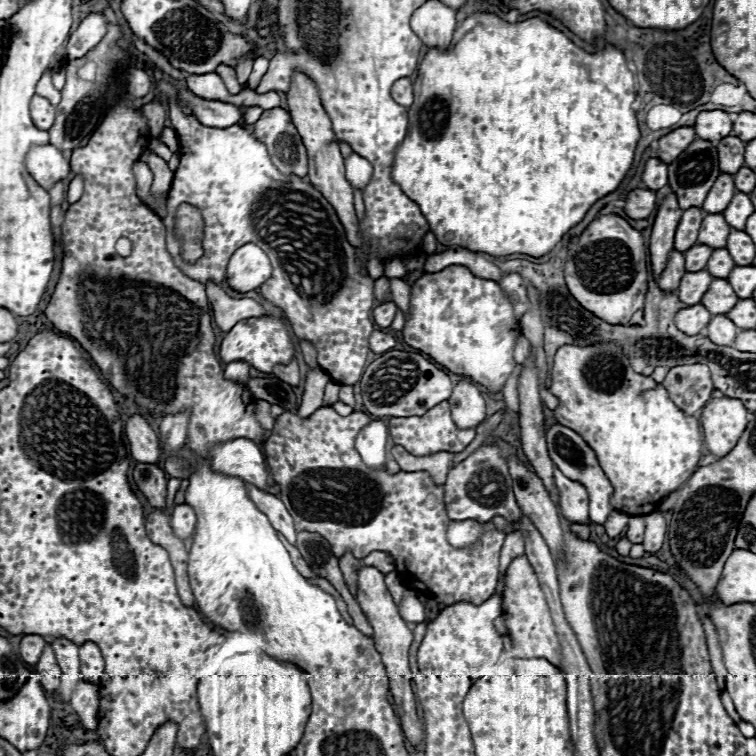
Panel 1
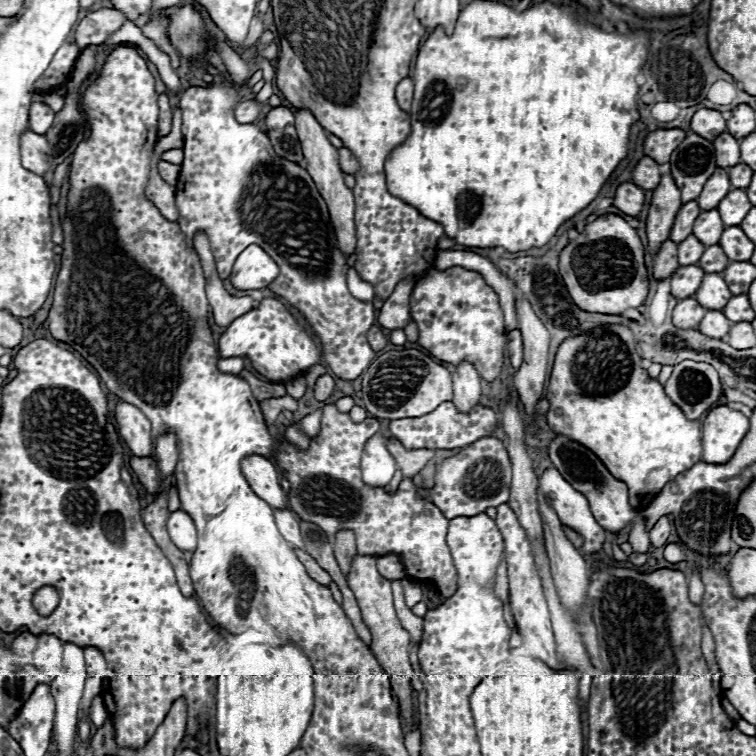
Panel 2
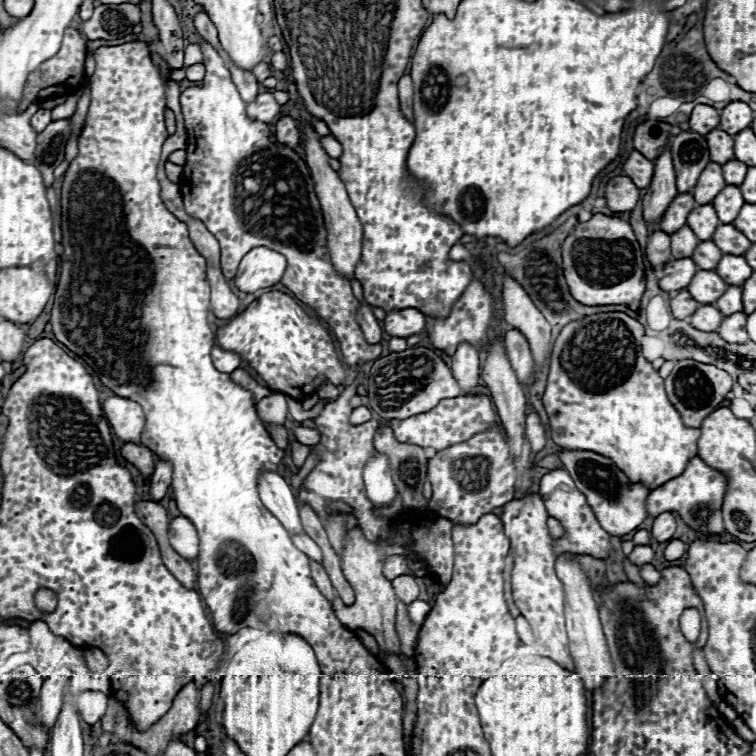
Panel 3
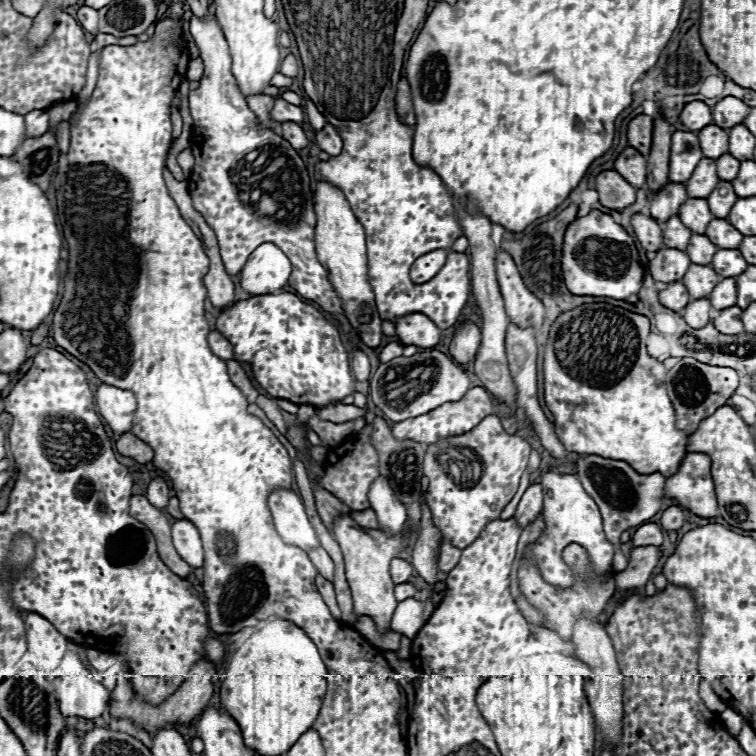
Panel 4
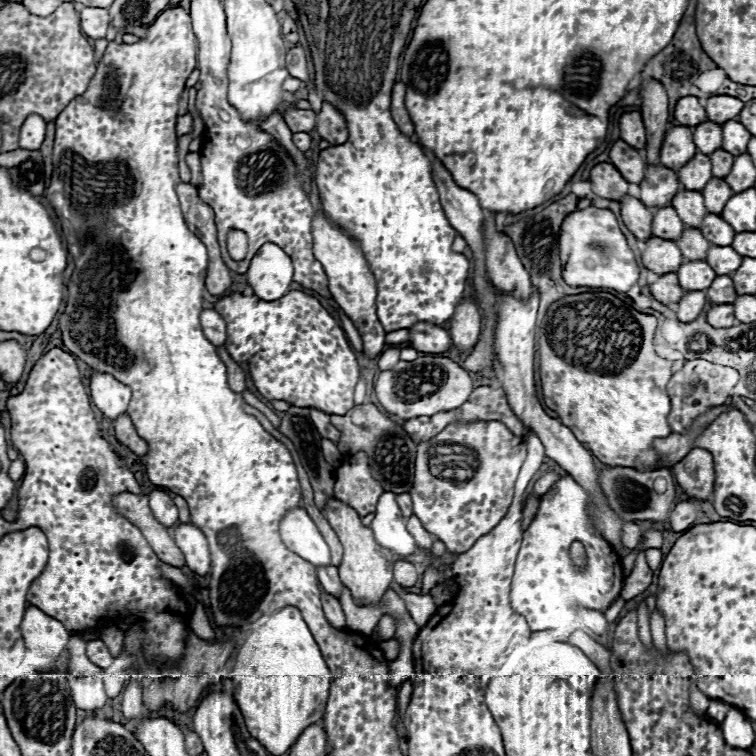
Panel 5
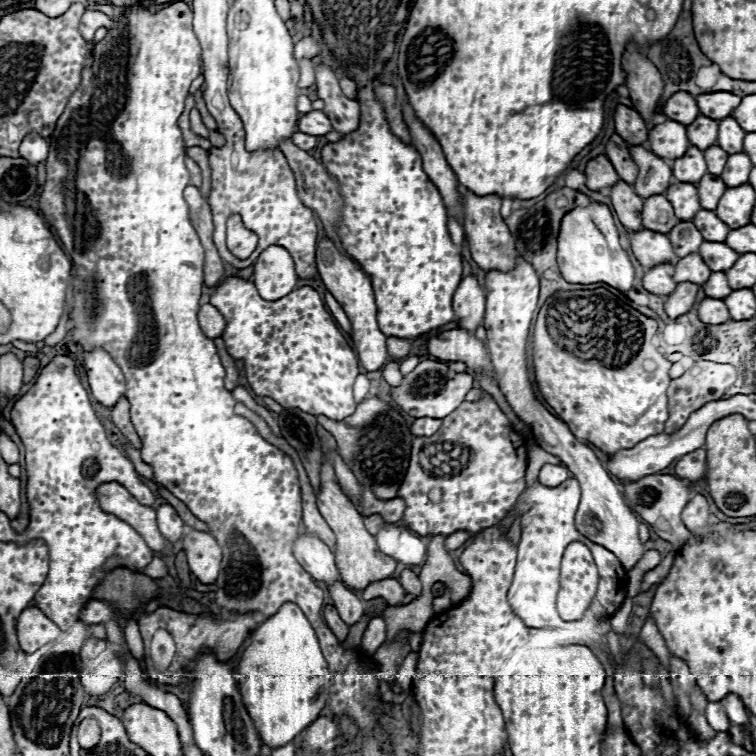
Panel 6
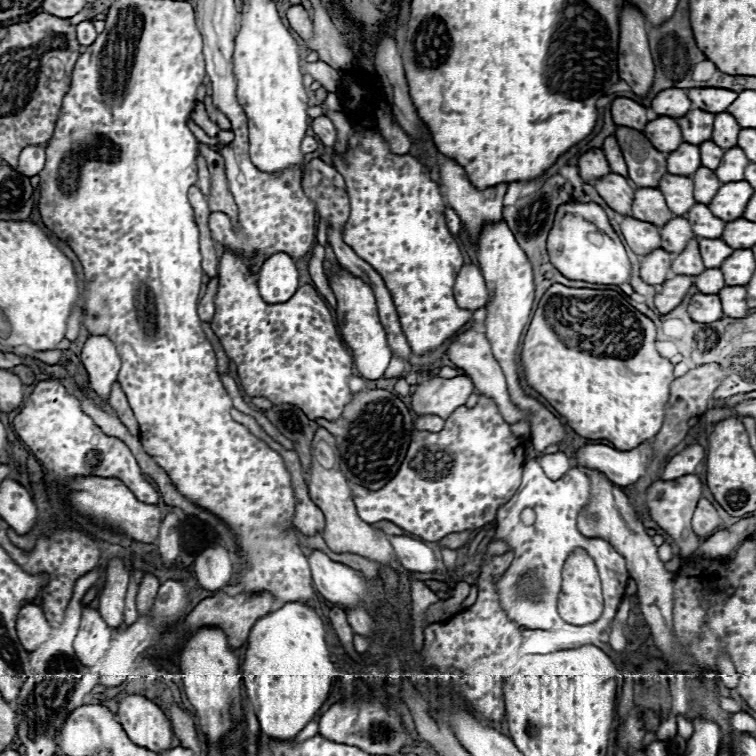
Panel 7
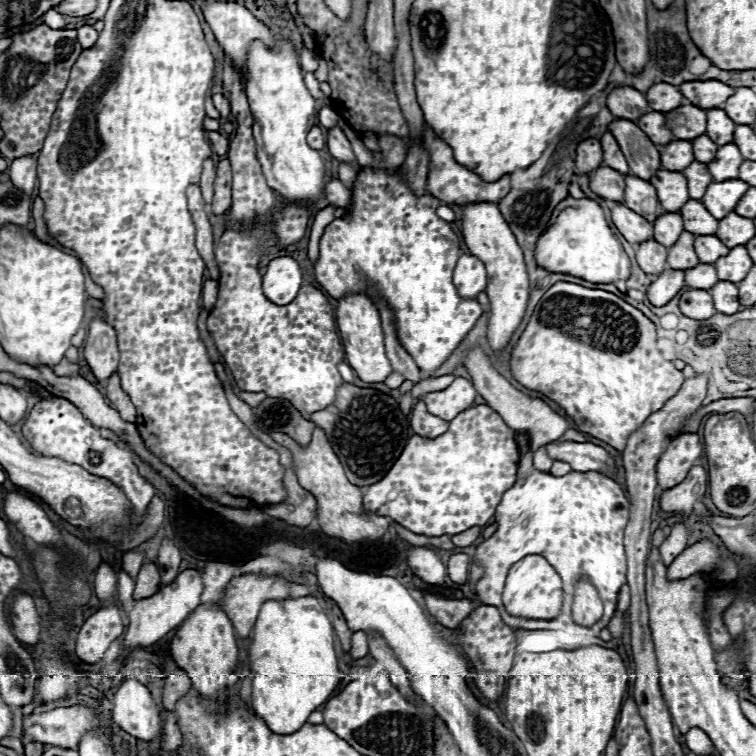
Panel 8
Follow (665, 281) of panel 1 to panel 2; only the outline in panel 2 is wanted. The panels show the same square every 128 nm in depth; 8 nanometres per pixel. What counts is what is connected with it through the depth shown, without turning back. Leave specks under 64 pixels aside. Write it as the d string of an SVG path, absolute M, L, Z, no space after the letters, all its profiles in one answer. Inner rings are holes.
M668 238L660 246L660 250L656 252L656 258L654 258L654 278L658 278L658 280L668 278L678 266L680 264L676 260L676 244L672 244L672 240Z

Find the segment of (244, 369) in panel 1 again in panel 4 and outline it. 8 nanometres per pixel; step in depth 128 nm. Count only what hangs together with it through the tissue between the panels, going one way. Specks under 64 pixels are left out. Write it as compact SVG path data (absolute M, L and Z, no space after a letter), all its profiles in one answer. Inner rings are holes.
M210 330L210 334L208 334L208 342L210 342L212 352L214 352L218 358L222 358L222 360L232 360L232 358L234 358L230 342L228 342L218 330Z

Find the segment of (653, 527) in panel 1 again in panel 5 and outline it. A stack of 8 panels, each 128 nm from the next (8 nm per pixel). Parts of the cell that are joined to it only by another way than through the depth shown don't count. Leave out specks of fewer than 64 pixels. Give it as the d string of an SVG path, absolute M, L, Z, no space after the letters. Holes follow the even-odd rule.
M684 500L680 502L672 514L670 514L670 524L674 532L684 532L688 528L692 528L694 520L700 514L700 502L698 500Z

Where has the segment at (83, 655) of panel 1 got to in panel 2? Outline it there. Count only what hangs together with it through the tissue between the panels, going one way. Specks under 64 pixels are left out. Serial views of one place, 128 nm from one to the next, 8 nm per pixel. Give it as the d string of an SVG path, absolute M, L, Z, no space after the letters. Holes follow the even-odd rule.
M88 646L88 648L84 648L84 654L86 654L86 668L88 668L88 682L86 682L86 688L84 688L82 710L88 708L88 704L92 702L92 698L96 696L96 692L100 688L102 676L106 674L106 660L104 660L104 656L98 648ZM88 692L92 692L92 694L88 694Z

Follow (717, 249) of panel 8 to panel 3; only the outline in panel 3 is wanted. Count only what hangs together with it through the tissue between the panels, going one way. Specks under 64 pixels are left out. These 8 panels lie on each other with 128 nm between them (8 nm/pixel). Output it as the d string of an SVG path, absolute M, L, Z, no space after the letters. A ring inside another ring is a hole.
M724 254L716 266L716 274L732 286L742 286L744 280L748 280L748 276L752 274L752 268L748 266L748 262L744 260L744 256L728 256Z

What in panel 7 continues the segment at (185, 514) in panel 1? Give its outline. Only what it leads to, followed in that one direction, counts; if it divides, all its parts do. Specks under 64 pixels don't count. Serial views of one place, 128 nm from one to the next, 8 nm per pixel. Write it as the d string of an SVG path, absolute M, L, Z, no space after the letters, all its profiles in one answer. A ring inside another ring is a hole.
M210 544L194 560L194 572L196 572L198 584L204 590L214 592L224 588L232 574L232 562L228 558L228 552L218 544Z

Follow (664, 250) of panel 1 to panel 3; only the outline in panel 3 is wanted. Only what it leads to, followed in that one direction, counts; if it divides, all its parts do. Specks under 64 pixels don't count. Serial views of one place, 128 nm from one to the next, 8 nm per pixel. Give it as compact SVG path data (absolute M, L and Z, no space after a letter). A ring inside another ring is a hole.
M664 146L664 152L654 160L654 176L648 186L648 192L644 196L644 218L646 222L658 222L668 208L668 204L676 196L676 174L672 168L670 148Z

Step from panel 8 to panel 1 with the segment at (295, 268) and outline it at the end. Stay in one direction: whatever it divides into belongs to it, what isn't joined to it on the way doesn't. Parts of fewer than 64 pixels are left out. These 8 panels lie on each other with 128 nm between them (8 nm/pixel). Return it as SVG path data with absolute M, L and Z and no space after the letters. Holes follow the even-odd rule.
M244 244L232 254L226 272L228 284L236 292L250 292L260 288L260 284L272 276L272 266L264 250L256 244Z

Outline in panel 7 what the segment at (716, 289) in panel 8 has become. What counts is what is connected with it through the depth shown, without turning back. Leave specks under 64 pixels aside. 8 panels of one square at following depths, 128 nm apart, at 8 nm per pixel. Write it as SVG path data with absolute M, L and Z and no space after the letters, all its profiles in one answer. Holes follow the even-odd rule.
M724 286L718 292L718 296L722 300L724 316L728 316L728 318L744 318L748 314L746 288L744 286Z

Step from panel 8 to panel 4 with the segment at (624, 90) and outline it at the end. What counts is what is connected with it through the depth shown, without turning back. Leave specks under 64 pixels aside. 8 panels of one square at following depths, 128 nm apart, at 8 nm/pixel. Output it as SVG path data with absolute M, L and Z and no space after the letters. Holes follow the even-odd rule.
M640 114L634 120L630 120L626 136L628 136L628 144L638 152L644 152L646 156L650 152L650 142L652 142L652 118Z

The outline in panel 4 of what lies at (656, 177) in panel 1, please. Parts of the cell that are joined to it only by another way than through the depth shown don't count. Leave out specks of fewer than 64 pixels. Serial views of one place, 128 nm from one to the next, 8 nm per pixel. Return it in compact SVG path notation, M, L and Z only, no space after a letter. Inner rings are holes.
M624 148L618 154L614 170L620 172L620 176L624 176L624 180L628 180L636 188L640 188L646 182L646 158L634 148Z

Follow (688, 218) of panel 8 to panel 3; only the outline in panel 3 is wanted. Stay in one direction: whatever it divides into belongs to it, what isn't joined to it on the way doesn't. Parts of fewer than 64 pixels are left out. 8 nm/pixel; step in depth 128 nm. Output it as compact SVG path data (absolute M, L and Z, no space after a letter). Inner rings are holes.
M720 224L712 236L712 242L724 254L736 254L736 256L742 256L750 248L750 240L732 224Z

